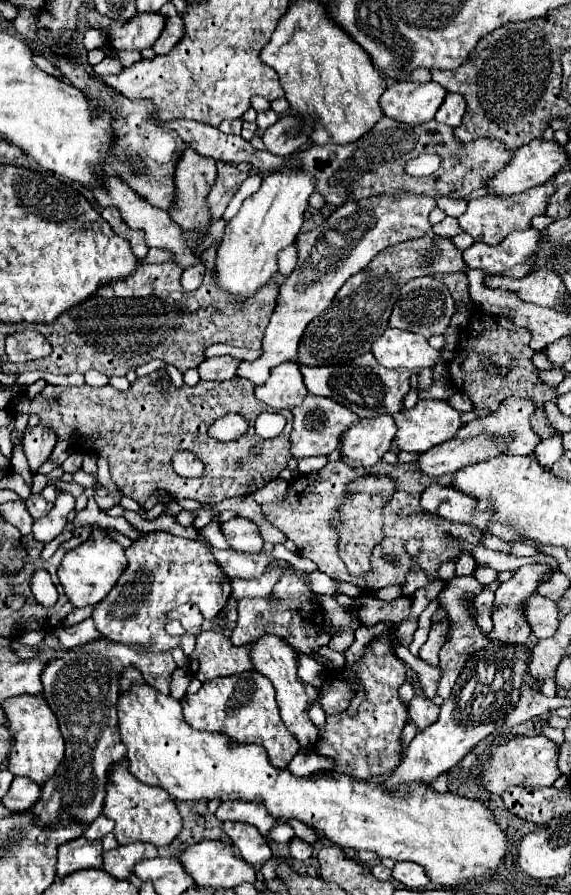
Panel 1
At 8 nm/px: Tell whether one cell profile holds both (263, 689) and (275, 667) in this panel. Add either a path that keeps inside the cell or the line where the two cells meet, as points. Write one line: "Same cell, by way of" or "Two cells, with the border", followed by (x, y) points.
Two cells, with the border (254, 668), (259, 673), (265, 675), (265, 677), (268, 677), (271, 683), (273, 683), (281, 719), (288, 729), (288, 734), (296, 738), (300, 748)

